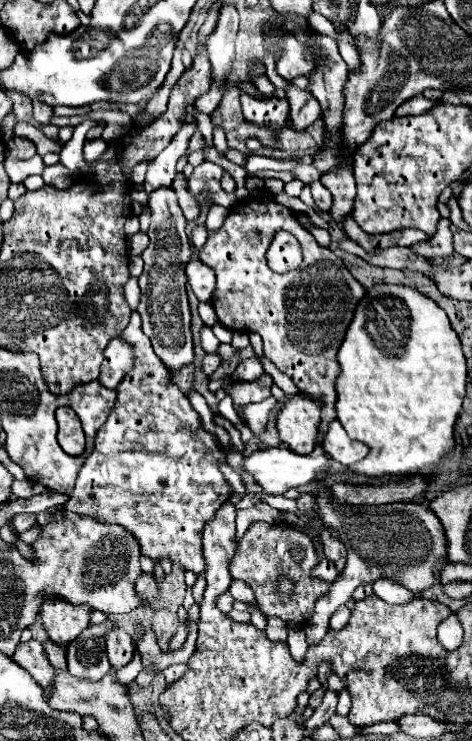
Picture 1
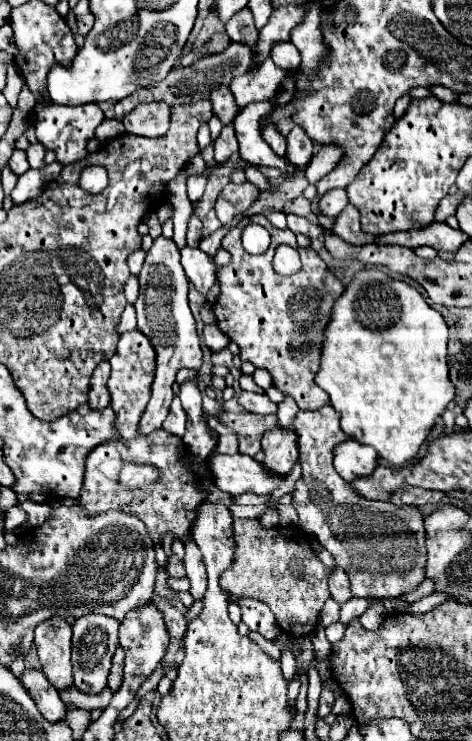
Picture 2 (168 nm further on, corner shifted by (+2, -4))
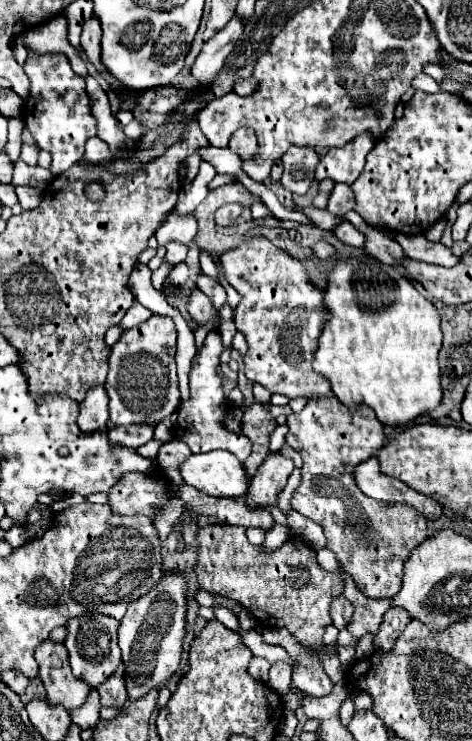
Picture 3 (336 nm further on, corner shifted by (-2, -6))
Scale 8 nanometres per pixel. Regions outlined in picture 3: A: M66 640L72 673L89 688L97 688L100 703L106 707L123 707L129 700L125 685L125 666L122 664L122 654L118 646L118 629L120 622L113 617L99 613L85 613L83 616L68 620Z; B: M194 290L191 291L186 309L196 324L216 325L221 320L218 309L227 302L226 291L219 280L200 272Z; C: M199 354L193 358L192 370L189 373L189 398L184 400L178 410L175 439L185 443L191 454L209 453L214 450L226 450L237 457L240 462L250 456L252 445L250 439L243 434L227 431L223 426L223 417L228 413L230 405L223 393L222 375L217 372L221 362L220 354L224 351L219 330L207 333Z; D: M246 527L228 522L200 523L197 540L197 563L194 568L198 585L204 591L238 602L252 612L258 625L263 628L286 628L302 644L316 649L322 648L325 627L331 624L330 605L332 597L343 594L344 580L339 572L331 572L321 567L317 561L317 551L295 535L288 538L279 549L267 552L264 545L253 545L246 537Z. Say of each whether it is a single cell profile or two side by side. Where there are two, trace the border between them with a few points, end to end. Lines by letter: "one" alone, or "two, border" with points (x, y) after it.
A: two, border (121, 662), (109, 676), (96, 687)
B: two, border (195, 288), (197, 287), (217, 309)
C: one
D: one

